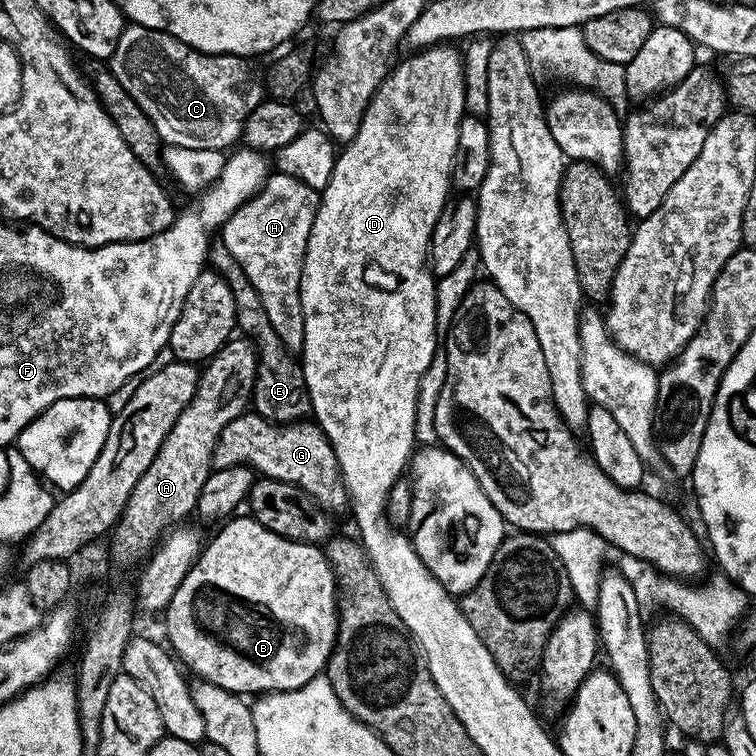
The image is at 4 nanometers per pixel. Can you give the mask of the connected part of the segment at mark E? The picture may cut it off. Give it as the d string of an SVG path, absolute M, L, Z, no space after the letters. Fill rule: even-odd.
M223 242L209 243L207 263L211 271L218 273L226 286L230 286L230 294L234 294L237 329L256 347L256 377L250 401L255 415L285 426L303 421L312 410L303 363L293 353L288 352L286 346L282 346L282 338L278 338L274 325L270 323L270 317L266 315L266 306L262 306L262 298L258 298L258 290L250 286L246 270L238 266L238 258L234 258L234 254L226 250Z

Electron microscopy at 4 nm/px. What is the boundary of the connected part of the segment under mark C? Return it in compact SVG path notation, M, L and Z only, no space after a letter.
M129 23L118 38L110 67L126 94L142 106L165 145L228 150L240 140L244 119L266 99L265 81L252 63L242 56L209 56L168 32Z

